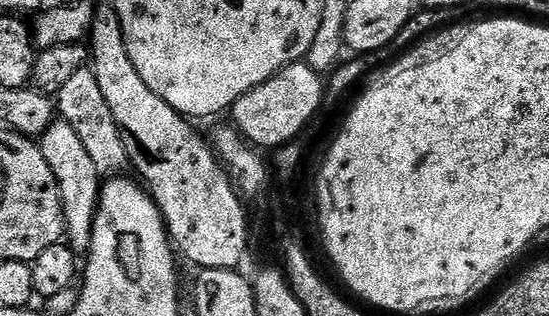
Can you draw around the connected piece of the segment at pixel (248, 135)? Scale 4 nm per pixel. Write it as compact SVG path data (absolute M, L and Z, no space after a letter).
M305 60L293 62L281 69L275 76L271 76L271 80L239 96L239 100L231 111L231 117L233 117L231 122L236 126L241 137L254 147L287 146L297 140L301 129L316 116L324 94L327 94L327 90L323 85L322 75L313 71Z

